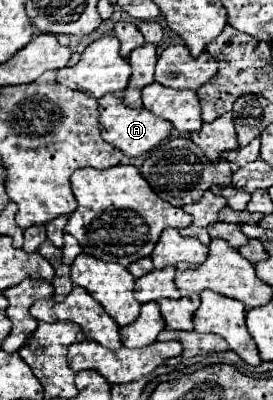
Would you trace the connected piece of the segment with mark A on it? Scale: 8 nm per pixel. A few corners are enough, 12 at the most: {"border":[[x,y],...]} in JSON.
{"border":[[114,95],[98,99],[100,133],[140,157],[172,131],[170,121]]}

